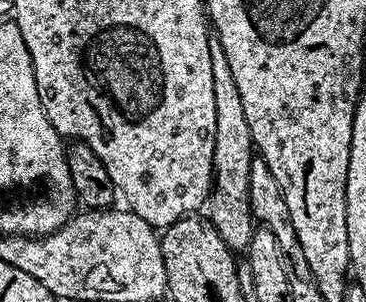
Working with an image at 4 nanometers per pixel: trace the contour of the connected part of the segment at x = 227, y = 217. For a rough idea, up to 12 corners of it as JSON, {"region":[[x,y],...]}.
{"region":[[211,36],[216,99],[208,216],[231,251],[256,228],[256,156],[224,47]]}

